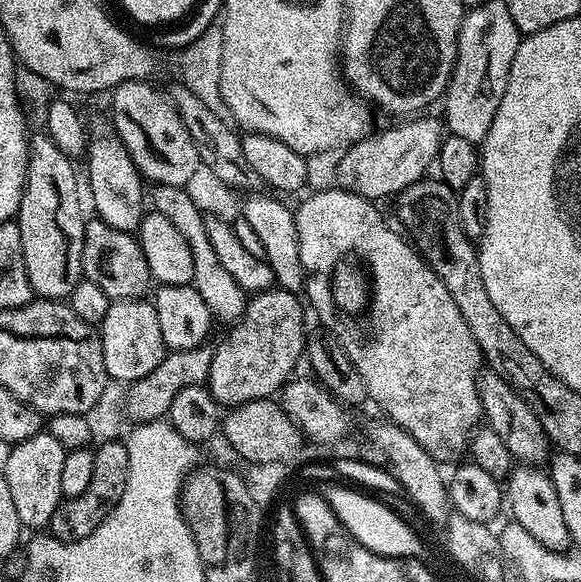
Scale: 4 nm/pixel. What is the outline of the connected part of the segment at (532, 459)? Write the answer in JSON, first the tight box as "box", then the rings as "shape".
{"box":[476,369,550,467],"shape":[[[485,369],[476,379],[480,412],[486,426],[492,429],[506,444],[517,463],[539,467],[547,463],[550,457],[550,443],[542,423],[526,400],[508,382],[507,378],[498,376],[492,370]]]}

